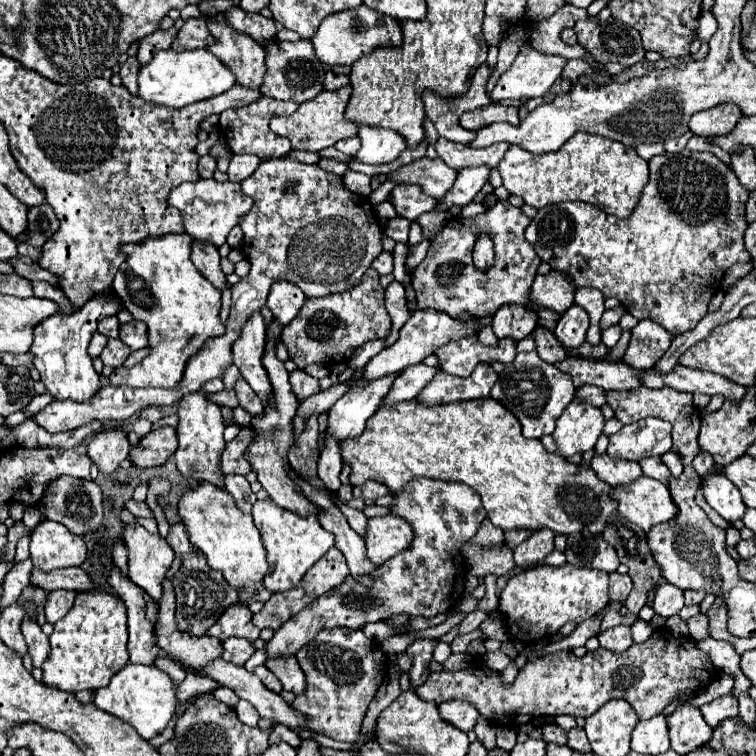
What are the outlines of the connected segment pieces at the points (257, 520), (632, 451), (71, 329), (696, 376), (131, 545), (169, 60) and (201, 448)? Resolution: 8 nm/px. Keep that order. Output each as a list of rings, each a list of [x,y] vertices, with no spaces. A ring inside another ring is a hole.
[[[270,498],[258,500],[258,504],[254,504],[252,508],[252,516],[256,528],[262,534],[268,562],[274,564],[274,572],[264,580],[264,588],[268,588],[270,592],[284,592],[294,588],[302,580],[306,570],[334,546],[334,534],[326,532],[316,516],[298,516],[296,512],[280,508]]]
[[[644,418],[610,436],[606,454],[638,462],[646,456],[662,456],[672,448],[670,424],[660,418]]]
[[[106,288],[104,292],[100,292],[100,296],[96,294],[78,312],[70,316],[64,316],[64,314],[48,316],[48,320],[42,320],[34,328],[34,342],[30,352],[34,354],[34,366],[40,372],[42,382],[46,384],[46,390],[54,396],[54,400],[86,402],[98,392],[100,376],[96,374],[92,366],[92,358],[88,356],[86,348],[92,340],[92,334],[96,332],[98,322],[122,310],[122,304],[116,304],[116,300],[108,300],[108,296],[116,296],[112,288]]]
[[[678,364],[678,368],[668,372],[668,376],[656,376],[656,372],[644,370],[644,386],[648,386],[648,388],[670,386],[674,390],[684,390],[690,394],[702,392],[708,396],[722,394],[724,398],[730,398],[730,400],[740,400],[746,392],[744,386],[732,384],[730,380],[726,380],[722,376],[716,376],[712,372],[700,372],[700,370],[684,368],[680,364]]]
[[[140,524],[124,526],[122,540],[128,548],[128,578],[154,600],[162,594],[162,580],[174,560],[174,552],[160,534],[150,534]]]
[[[208,48],[190,50],[190,52],[174,52],[174,50],[160,50],[152,58],[152,62],[144,64],[138,74],[140,98],[146,102],[164,104],[170,108],[182,108],[212,96],[218,96],[236,84],[236,76],[224,66]]]
[[[196,392],[196,394],[188,394],[180,400],[180,408],[178,408],[178,448],[174,452],[174,460],[176,460],[176,468],[180,470],[180,474],[184,478],[192,478],[196,482],[210,482],[216,488],[224,488],[224,474],[220,472],[220,456],[224,452],[224,422],[222,422],[222,414],[220,414],[220,406],[206,400],[204,394]]]

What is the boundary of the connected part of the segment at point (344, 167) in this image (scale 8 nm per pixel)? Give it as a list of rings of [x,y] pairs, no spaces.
[[[322,158],[318,166],[320,166],[322,170],[326,170],[326,172],[340,174],[340,176],[348,172],[348,164],[344,164],[344,162],[338,162],[338,160],[332,160],[332,158]]]

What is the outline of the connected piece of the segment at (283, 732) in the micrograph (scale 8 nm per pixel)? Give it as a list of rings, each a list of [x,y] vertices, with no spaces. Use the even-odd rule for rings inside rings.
[[[278,726],[272,730],[272,744],[276,744],[276,742],[288,742],[292,748],[298,748],[302,738],[294,730],[290,730],[286,726]]]

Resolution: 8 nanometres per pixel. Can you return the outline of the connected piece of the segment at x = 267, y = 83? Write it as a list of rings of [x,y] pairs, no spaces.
[[[272,40],[266,46],[266,74],[264,74],[264,84],[260,86],[260,92],[264,96],[302,104],[306,100],[316,98],[324,90],[322,82],[324,82],[324,66],[314,56],[314,48],[310,40],[298,40],[298,42]]]

